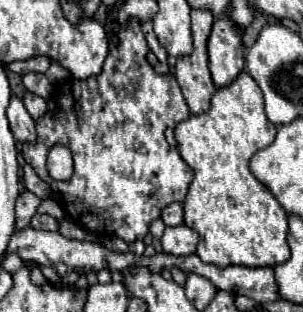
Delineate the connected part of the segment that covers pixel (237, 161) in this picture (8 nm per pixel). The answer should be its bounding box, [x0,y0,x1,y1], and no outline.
[175,71,287,267]

